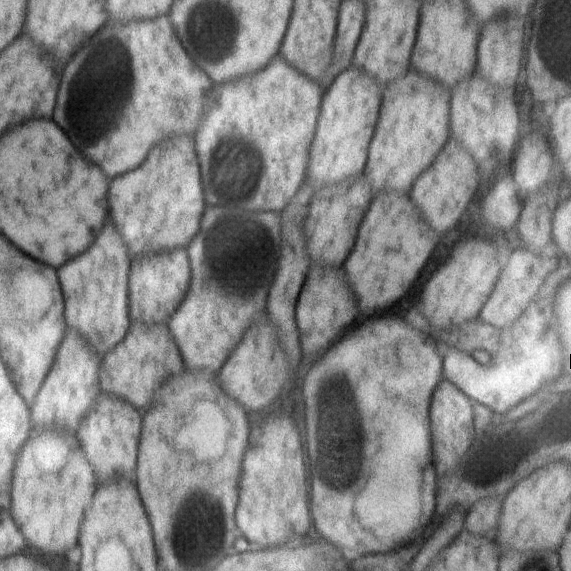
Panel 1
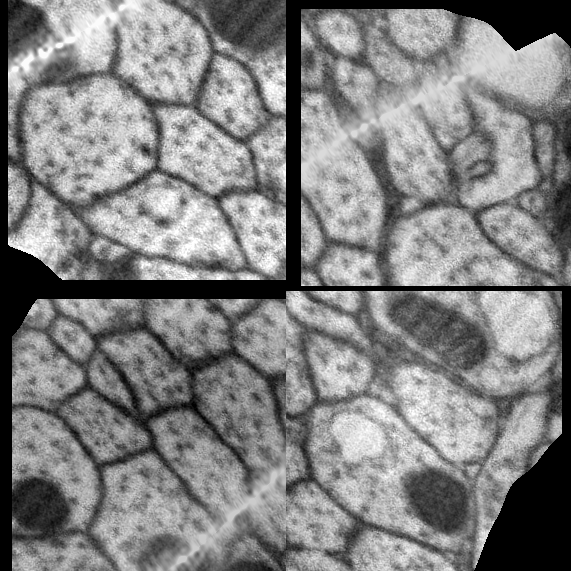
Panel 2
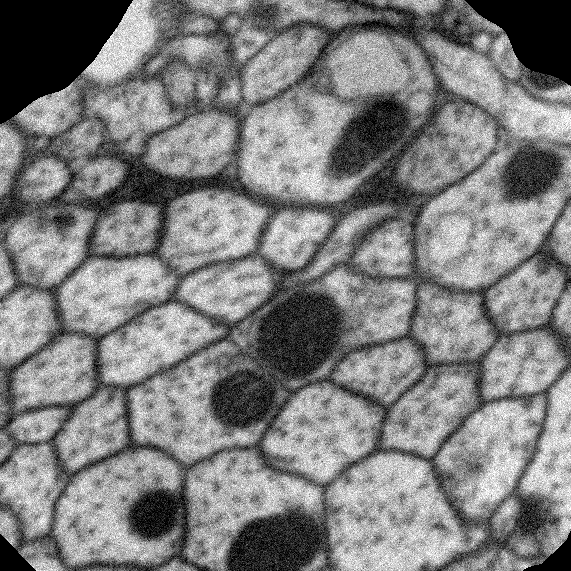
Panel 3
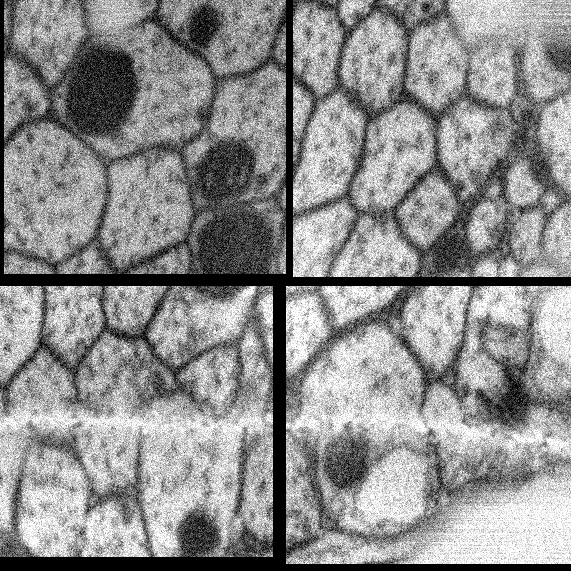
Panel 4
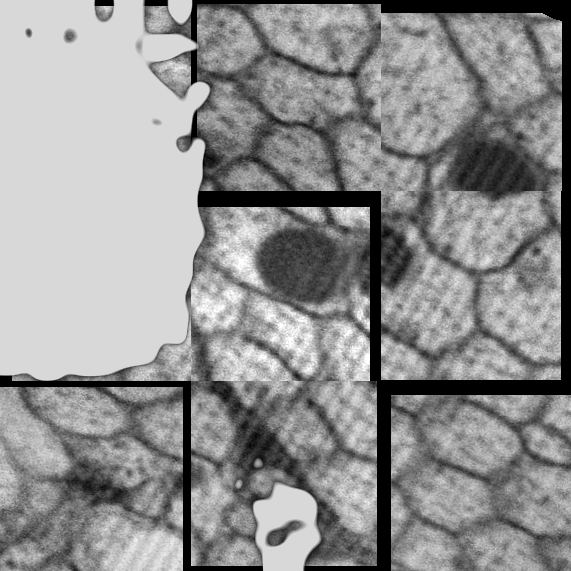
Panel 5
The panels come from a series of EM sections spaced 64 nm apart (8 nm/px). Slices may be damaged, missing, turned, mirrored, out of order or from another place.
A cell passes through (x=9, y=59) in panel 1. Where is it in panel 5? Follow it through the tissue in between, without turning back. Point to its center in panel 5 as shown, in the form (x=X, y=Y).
(x=495, y=44)

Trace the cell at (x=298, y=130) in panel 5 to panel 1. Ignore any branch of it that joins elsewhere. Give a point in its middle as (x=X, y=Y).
(x=157, y=282)

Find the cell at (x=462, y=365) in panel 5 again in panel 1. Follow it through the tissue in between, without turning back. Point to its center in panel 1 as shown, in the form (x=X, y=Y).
(x=308, y=42)

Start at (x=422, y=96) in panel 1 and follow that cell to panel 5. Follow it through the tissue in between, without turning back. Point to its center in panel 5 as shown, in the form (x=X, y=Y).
(x=365, y=419)

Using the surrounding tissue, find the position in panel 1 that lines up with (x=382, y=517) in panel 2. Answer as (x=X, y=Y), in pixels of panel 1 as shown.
(x=152, y=498)

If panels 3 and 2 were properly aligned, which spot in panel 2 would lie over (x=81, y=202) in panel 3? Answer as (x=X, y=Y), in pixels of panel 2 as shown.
(x=334, y=81)

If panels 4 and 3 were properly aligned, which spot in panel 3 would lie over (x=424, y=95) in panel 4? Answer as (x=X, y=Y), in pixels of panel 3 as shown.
(x=56, y=308)

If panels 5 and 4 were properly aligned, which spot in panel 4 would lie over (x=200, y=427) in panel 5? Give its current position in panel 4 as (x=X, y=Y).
(x=440, y=319)

